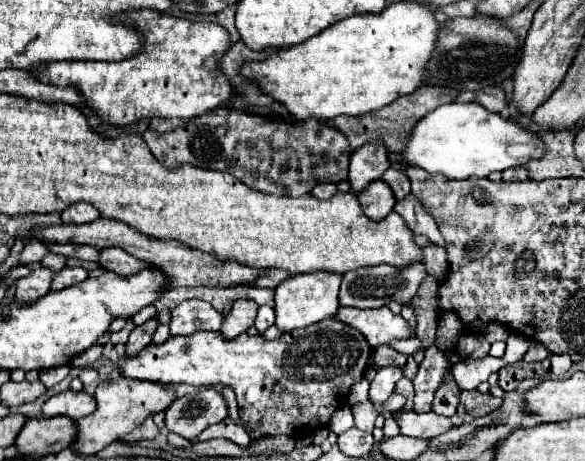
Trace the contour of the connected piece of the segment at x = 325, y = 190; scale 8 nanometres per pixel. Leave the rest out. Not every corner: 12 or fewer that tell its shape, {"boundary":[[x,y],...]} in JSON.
{"boundary":[[317,184],[311,190],[315,198],[327,200],[337,194],[335,184]]}

